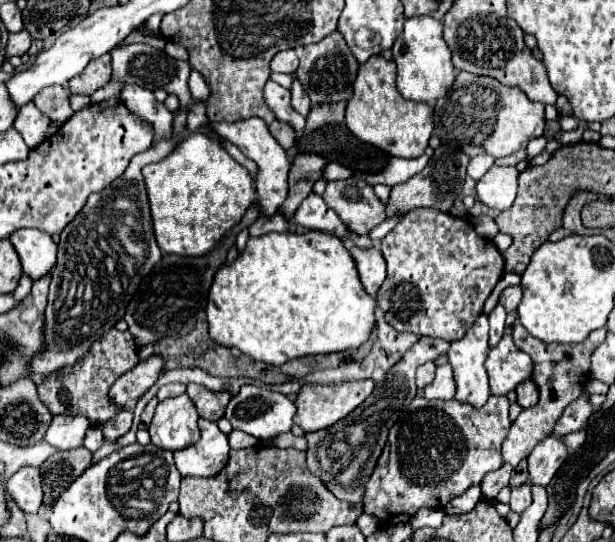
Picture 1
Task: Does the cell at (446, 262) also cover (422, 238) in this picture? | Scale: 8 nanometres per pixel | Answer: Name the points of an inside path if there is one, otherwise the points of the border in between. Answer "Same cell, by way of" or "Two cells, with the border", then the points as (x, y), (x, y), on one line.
Same cell, by way of (433, 251)

